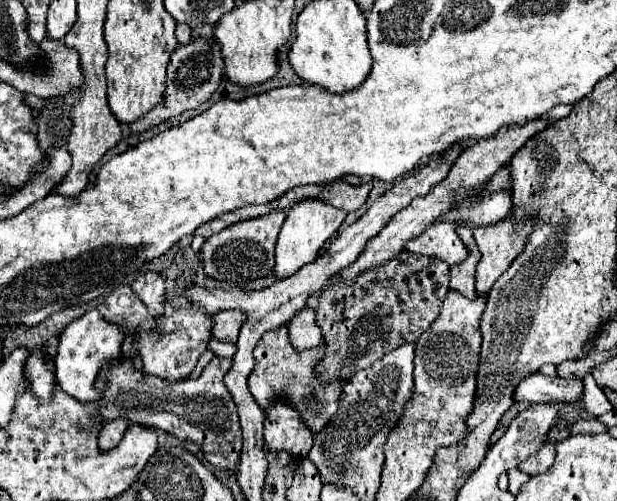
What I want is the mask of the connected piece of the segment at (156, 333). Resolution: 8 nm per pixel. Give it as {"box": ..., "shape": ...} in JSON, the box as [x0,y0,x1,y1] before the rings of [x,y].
{"box":[97,286,213,380],"shape":[[[117,286],[107,298],[105,302],[101,302],[97,306],[97,310],[111,322],[115,324],[123,324],[127,328],[127,334],[133,336],[135,330],[139,332],[139,340],[135,340],[133,344],[139,350],[139,356],[143,358],[143,372],[145,374],[155,374],[167,380],[185,380],[199,356],[207,350],[209,340],[213,338],[213,314],[205,312],[201,306],[197,304],[189,304],[187,308],[175,308],[173,314],[163,314],[159,318],[153,318],[153,314],[141,304],[141,300],[137,298],[137,294],[131,290],[131,286]]]}

